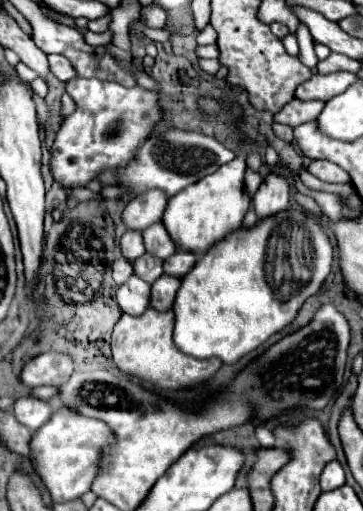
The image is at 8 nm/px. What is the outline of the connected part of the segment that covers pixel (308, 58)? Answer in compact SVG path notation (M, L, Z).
M304 23L298 25L296 37L298 37L298 43L300 43L300 61L302 61L308 69L316 69L318 57L316 57L316 53L314 53L314 39L312 39L312 35L308 33L308 27L306 27Z

